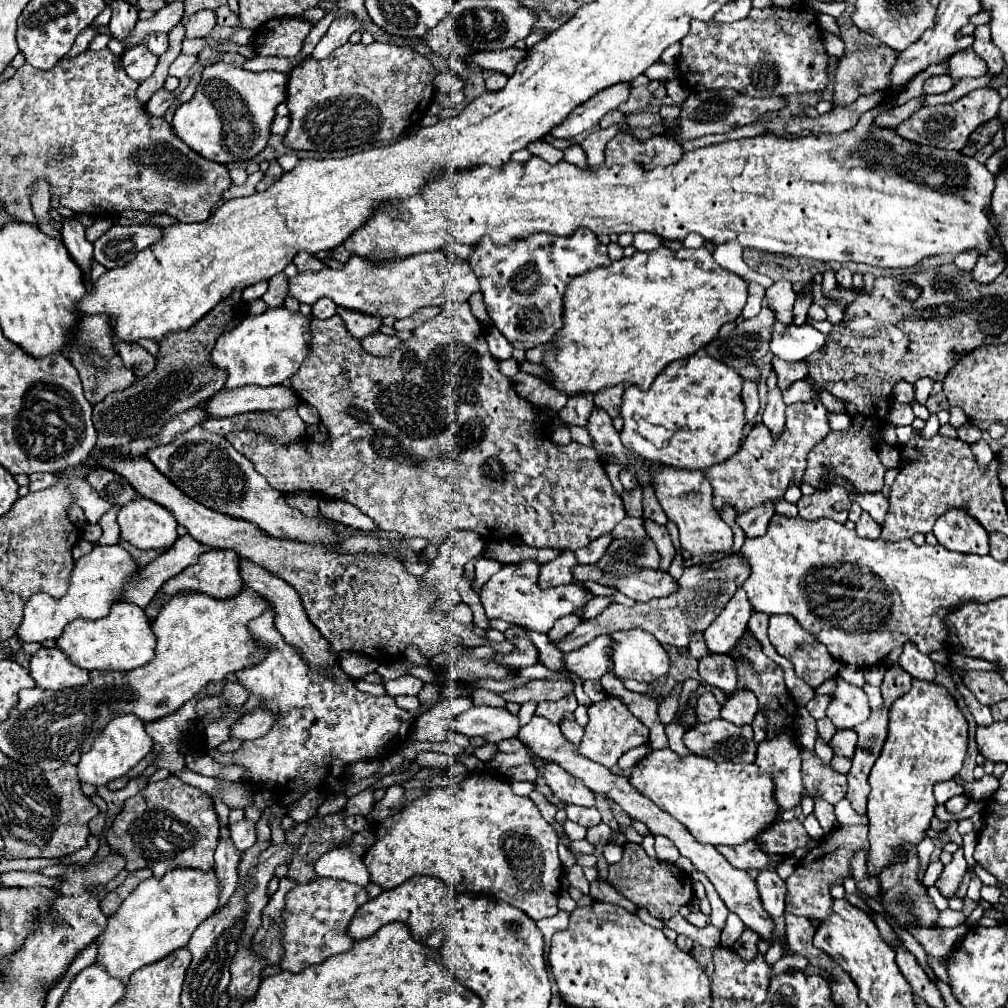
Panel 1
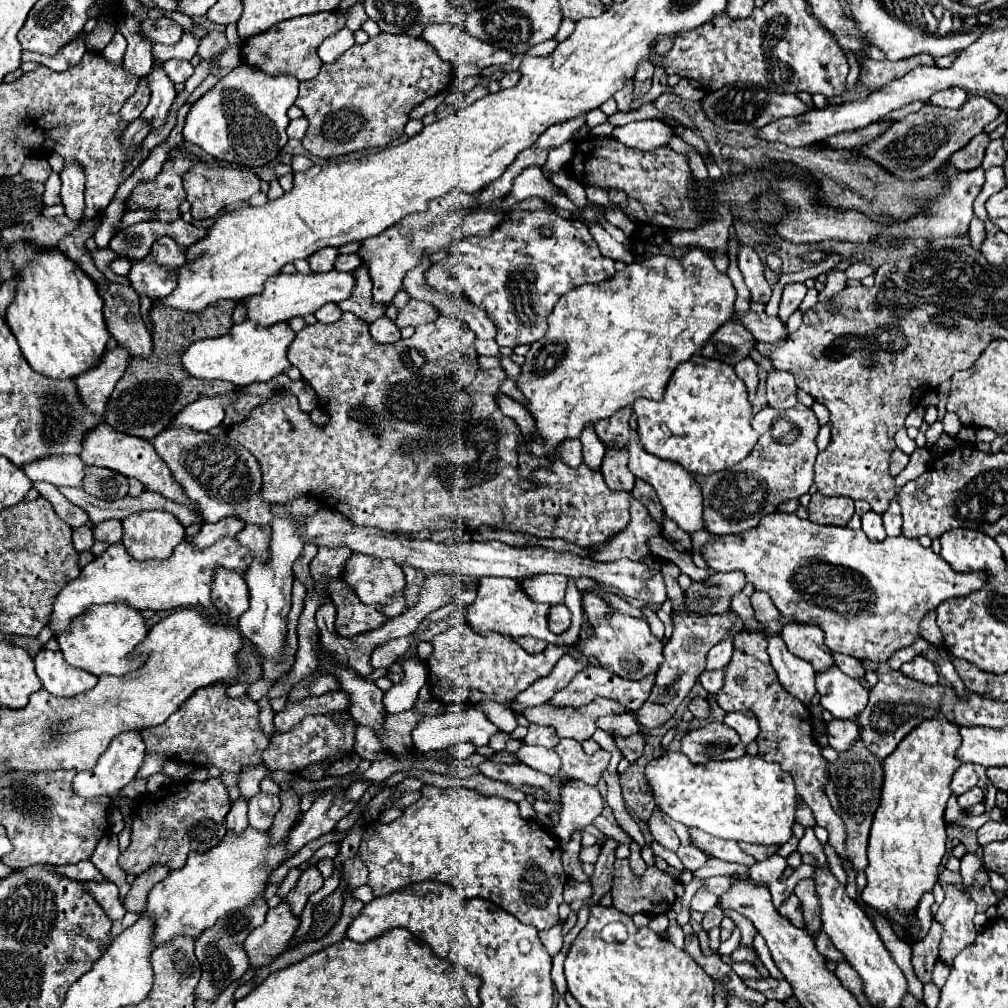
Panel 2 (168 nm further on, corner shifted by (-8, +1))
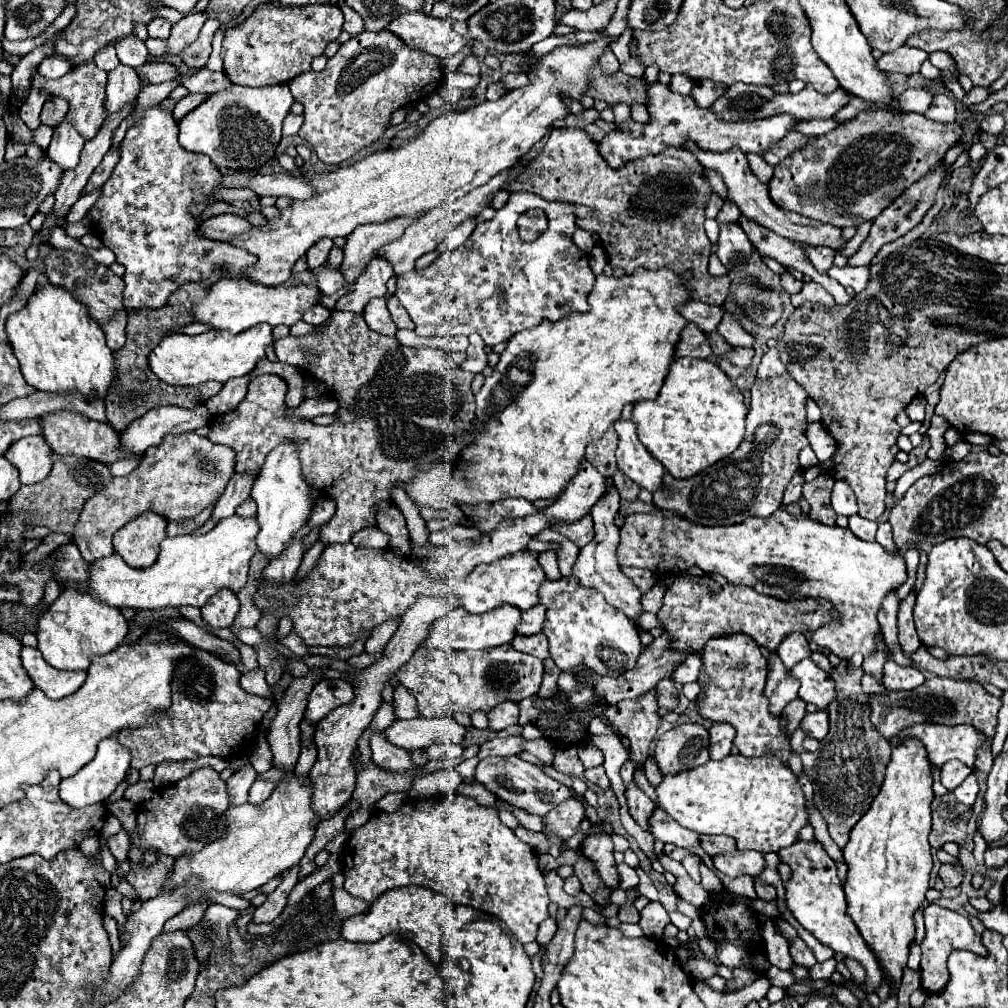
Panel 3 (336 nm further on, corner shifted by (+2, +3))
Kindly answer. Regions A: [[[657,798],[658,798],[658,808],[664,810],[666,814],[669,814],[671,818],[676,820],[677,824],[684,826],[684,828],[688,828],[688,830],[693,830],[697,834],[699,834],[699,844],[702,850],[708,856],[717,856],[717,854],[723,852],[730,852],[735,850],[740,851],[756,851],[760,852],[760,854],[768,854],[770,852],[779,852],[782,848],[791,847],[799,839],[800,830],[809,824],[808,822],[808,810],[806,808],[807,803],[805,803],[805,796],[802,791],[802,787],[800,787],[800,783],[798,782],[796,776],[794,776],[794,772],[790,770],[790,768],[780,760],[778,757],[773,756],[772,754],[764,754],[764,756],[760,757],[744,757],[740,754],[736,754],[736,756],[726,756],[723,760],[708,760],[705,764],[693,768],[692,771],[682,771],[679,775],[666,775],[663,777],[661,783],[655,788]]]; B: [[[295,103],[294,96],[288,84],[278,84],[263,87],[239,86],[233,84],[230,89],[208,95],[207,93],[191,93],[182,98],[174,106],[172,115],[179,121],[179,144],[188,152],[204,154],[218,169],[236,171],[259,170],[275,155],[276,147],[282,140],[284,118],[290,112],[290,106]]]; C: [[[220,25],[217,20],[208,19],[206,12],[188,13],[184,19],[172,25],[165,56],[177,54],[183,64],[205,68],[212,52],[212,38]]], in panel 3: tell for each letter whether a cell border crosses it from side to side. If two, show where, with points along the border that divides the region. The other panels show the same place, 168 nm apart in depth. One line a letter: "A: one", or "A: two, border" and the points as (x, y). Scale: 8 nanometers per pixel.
A: two, border (699, 835), (725, 834), (735, 842), (737, 848)
B: two, border (209, 97), (193, 109), (178, 120)
C: two, border (209, 19), (201, 26), (198, 35), (177, 54)

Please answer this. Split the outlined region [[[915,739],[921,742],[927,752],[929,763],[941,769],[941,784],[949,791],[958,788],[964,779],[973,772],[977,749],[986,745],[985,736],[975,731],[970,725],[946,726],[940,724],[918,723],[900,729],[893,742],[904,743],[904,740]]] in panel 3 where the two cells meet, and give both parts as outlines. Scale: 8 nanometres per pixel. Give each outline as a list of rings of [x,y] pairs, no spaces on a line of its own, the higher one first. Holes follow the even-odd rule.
[[[913,724],[900,729],[893,742],[904,743],[907,739],[920,741],[927,752],[929,763],[939,768],[955,759],[973,769],[977,749],[986,745],[985,736],[970,725]]]
[[[952,759],[941,766],[941,784],[949,791],[958,788],[964,779],[973,772],[973,769],[966,766],[959,760]]]

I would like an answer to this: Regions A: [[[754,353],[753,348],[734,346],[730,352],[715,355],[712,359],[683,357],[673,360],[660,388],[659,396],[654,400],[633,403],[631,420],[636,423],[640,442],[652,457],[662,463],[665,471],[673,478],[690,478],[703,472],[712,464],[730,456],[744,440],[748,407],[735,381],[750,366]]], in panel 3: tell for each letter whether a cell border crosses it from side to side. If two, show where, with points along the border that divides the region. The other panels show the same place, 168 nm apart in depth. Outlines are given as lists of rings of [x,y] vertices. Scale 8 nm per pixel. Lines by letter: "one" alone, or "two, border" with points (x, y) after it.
A: two, border (712, 359), (722, 371), (734, 381)

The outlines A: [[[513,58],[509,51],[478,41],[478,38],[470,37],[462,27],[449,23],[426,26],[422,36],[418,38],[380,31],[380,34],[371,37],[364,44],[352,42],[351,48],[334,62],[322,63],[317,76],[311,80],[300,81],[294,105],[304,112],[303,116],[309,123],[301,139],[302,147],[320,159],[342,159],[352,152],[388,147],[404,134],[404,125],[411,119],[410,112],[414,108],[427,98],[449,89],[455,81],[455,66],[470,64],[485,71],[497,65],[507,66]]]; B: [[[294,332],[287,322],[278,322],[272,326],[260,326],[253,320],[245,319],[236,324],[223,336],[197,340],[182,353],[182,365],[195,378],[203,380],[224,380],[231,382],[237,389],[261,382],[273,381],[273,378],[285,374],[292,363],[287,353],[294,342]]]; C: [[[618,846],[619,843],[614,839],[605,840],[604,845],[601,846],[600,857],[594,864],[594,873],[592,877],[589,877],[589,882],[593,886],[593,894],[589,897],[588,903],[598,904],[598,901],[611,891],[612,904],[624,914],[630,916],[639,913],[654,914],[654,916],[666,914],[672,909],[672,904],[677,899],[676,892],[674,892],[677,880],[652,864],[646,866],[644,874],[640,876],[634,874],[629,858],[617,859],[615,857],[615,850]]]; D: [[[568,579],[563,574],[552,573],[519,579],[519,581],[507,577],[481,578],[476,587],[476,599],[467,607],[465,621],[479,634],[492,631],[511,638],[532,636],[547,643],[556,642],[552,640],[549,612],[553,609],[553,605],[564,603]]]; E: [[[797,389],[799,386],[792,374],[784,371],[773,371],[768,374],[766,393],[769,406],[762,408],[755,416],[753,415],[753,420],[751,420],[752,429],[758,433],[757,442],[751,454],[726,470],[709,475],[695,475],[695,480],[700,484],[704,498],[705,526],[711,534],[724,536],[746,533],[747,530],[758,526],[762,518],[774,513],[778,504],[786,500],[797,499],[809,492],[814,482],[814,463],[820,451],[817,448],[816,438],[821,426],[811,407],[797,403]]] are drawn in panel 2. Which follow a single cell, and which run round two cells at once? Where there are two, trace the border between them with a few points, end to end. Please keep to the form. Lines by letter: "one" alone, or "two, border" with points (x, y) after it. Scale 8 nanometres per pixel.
A: two, border (420, 37), (443, 59), (446, 59), (454, 66)
B: one
C: two, border (616, 858), (612, 867), (611, 890)
D: two, border (519, 581), (523, 590), (534, 601), (552, 605)
E: two, border (796, 402), (792, 407), (786, 409), (776, 409), (769, 405)

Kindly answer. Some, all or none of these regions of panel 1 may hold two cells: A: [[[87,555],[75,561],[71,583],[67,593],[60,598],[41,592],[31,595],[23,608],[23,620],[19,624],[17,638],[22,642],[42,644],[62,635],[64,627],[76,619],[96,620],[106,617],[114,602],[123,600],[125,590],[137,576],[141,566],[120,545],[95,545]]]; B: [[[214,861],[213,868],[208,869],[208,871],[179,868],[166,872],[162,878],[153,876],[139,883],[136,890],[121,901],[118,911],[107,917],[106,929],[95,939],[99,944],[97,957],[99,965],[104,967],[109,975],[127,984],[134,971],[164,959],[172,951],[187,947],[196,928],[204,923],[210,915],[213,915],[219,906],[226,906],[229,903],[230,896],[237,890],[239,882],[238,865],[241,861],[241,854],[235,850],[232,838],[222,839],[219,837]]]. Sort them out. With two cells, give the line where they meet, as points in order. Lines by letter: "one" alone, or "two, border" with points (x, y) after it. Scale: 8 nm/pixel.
A: one
B: two, border (213, 867), (213, 871), (218, 879), (219, 905)

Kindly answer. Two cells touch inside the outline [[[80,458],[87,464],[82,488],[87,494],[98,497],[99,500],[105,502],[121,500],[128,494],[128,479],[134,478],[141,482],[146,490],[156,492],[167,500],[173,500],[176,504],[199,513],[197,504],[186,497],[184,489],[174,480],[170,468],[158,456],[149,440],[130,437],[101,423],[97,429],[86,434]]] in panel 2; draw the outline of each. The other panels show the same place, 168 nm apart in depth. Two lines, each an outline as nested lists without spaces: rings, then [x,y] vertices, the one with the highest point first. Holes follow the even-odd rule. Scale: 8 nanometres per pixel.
[[[101,423],[97,429],[86,434],[80,458],[88,466],[110,468],[110,470],[119,472],[126,478],[134,478],[141,482],[146,490],[156,492],[167,500],[173,500],[176,504],[181,504],[181,506],[199,513],[197,504],[186,497],[184,489],[179,482],[174,480],[170,468],[158,456],[149,440],[130,437],[130,435],[119,433],[117,430],[111,429],[111,426]]]
[[[86,466],[82,488],[105,502],[121,500],[128,494],[129,478],[110,468]]]

